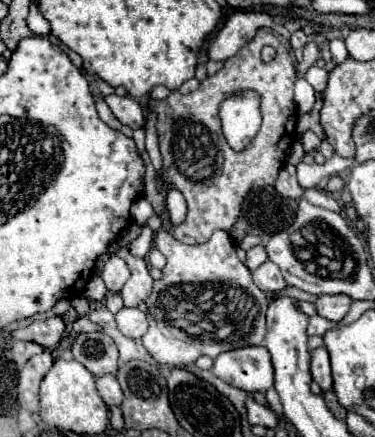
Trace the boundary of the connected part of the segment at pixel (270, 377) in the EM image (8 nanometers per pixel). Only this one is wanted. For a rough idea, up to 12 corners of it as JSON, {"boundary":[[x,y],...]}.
{"boundary":[[264,346],[220,354],[212,372],[244,392],[266,392],[274,368]]}

